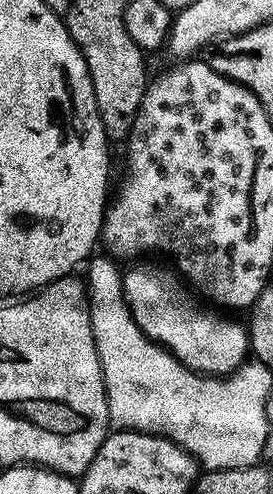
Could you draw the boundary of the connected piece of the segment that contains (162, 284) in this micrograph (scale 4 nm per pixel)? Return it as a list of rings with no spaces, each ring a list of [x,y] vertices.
[[[131,270],[123,274],[123,296],[135,323],[148,338],[170,350],[192,370],[207,376],[230,374],[243,364],[248,353],[246,329],[227,318],[202,314],[197,307],[190,306],[191,298],[183,291],[182,284],[178,282],[180,279],[168,270]]]

